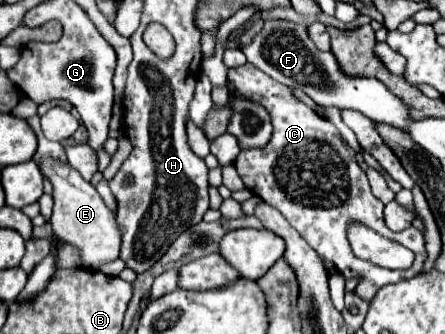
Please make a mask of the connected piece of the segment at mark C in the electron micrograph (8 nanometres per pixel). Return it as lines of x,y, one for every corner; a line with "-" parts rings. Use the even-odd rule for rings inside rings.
251,64
229,70
227,80
233,86
233,98
247,98
263,104
273,122
273,136
269,144
259,150
243,150
235,160
239,176
253,195
277,208
305,238
305,242
323,260
333,262
345,278
359,278
355,292
367,302
375,298
381,286
409,280
423,272
423,264
427,260
423,234
413,226
393,234
385,226
383,202
371,194
367,176
355,160
355,152
347,146
329,120
321,118
317,112
297,100
287,86
279,86
279,82
267,78
267,74
255,70
-
351,222
359,222
385,238
401,242
415,252
415,264
409,270
387,270
355,258
347,242
347,226
351,226

